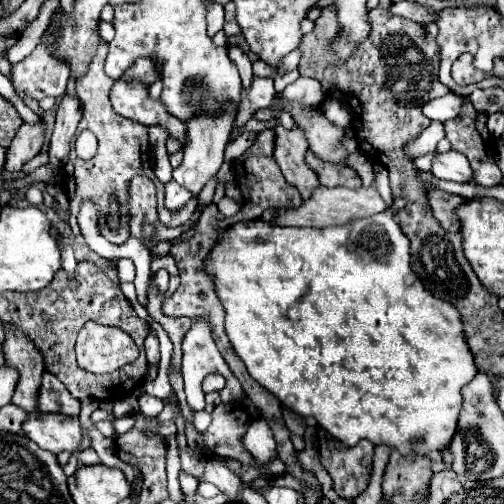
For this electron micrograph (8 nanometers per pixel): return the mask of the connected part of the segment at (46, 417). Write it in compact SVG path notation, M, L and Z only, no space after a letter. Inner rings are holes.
M30 412L22 424L26 438L34 440L40 448L60 454L62 450L76 452L82 428L78 416L60 416L50 412Z

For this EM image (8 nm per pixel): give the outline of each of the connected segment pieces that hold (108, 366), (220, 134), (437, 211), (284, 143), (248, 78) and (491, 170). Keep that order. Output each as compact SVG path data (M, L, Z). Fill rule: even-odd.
M94 320L78 332L76 358L80 368L94 374L108 374L136 360L138 348L134 340L120 328L108 328Z
M226 104L226 110L218 116L218 118L208 118L208 116L196 116L194 120L190 120L188 126L188 146L184 146L184 162L180 164L180 168L174 170L174 180L184 186L186 190L192 192L192 196L198 196L200 190L206 186L206 182L210 178L216 176L216 172L222 166L222 156L224 156L224 148L228 144L228 136L232 130L232 122L234 120L234 108L230 104Z
M430 190L428 192L428 200L430 200L430 210L432 216L440 222L440 226L448 232L458 232L460 224L454 216L454 208L464 200L462 196L450 194L450 192L442 192L442 190Z
M278 118L274 120L276 126L272 128L272 132L276 136L276 144L274 144L276 164L280 166L284 178L300 190L302 198L308 198L312 190L318 186L316 174L304 164L308 140L304 140L304 132L300 132L296 124L290 130L286 130Z
M228 46L228 56L230 56L230 60L236 64L236 68L238 68L238 72L240 72L242 86L248 90L250 84L252 84L252 78L254 78L250 58L248 58L248 56L238 48L238 46Z
M464 98L460 114L456 118L444 122L444 132L446 132L446 138L452 140L452 148L460 150L462 154L468 156L470 168L474 172L474 184L480 184L480 186L500 184L502 172L500 172L500 168L498 168L498 164L494 160L494 144L492 144L492 136L490 136L490 132L486 128L486 114L478 112L472 106L472 102L468 98Z

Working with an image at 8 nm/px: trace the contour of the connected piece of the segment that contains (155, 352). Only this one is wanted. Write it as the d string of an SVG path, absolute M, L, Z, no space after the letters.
M150 334L146 338L146 356L150 364L158 364L160 362L160 350L158 350L158 338L156 334Z

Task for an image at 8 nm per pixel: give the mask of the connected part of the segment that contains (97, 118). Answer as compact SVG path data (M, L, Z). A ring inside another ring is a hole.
M100 40L100 46L96 50L96 56L92 58L92 64L88 66L88 72L84 76L80 76L80 80L76 80L76 94L84 104L84 116L78 124L76 134L80 134L82 130L90 130L96 134L98 138L98 152L94 158L90 160L82 160L78 158L75 152L75 138L72 138L70 149L70 166L74 166L74 182L68 186L68 196L70 196L70 212L78 212L80 206L84 202L94 202L100 210L100 234L110 240L112 244L124 244L130 238L130 216L128 216L128 192L130 192L130 180L138 174L146 174L152 176L152 156L150 156L150 144L148 144L148 126L128 120L124 116L118 116L116 110L112 108L110 102L110 90L114 80L106 76L104 72L104 60L106 60L106 52L108 52L108 44L104 40ZM116 196L122 204L122 222L120 222L120 230L114 234L106 228L104 224L104 216L108 212L108 200Z

